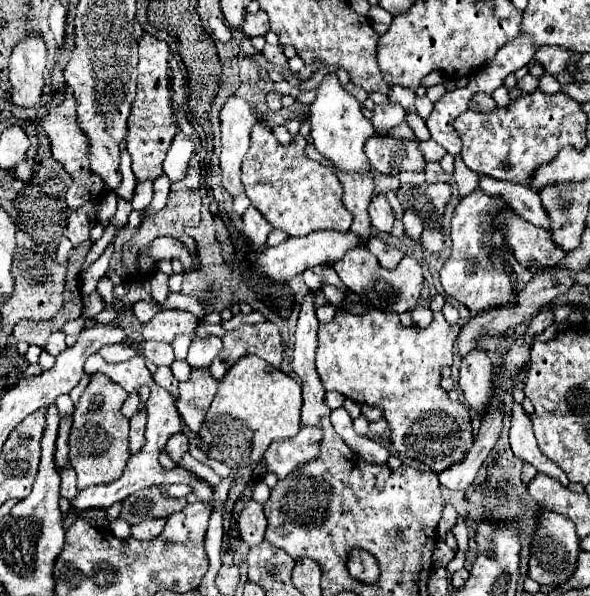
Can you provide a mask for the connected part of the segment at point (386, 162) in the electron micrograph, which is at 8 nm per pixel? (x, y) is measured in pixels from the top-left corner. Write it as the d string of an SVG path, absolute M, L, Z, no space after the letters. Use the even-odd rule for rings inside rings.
M371 136L365 142L365 154L371 162L371 168L381 174L399 174L403 170L423 172L427 160L419 150L419 142L393 136Z

